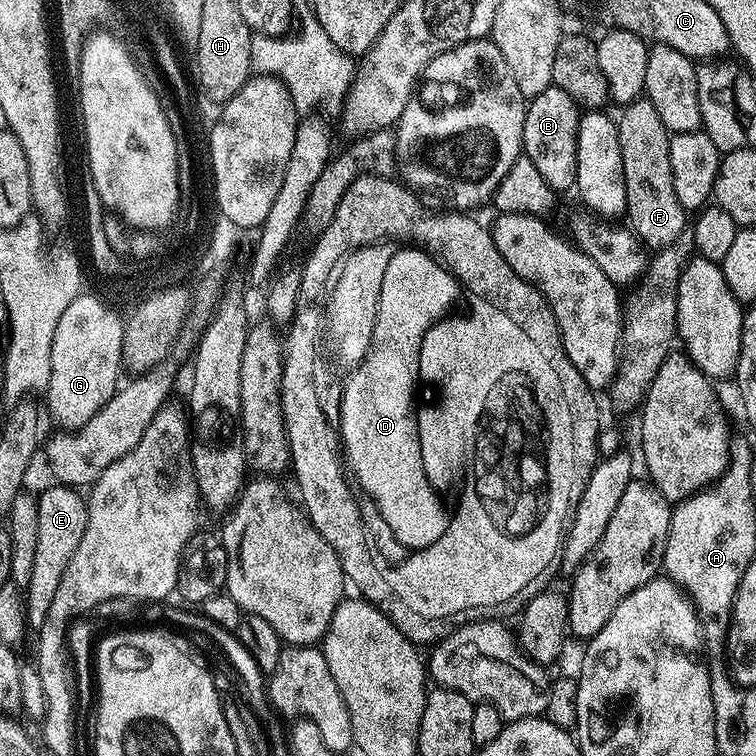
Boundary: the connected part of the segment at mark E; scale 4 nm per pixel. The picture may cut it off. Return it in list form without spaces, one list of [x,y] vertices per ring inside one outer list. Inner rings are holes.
[[[53,486],[44,493],[39,493],[38,508],[38,546],[35,551],[33,574],[26,589],[26,613],[28,623],[38,630],[46,618],[46,610],[50,610],[50,601],[58,590],[58,582],[62,582],[62,574],[66,574],[66,566],[70,558],[74,558],[74,550],[78,550],[78,542],[82,542],[82,534],[86,534],[88,521],[88,505],[85,497],[77,489],[65,486]]]

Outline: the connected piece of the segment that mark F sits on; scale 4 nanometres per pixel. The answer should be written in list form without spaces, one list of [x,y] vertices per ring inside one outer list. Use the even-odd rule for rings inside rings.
[[[647,98],[632,101],[618,116],[616,129],[622,146],[622,174],[626,178],[627,227],[648,250],[672,246],[686,225],[686,213],[674,194],[674,174],[670,170],[670,133],[658,118],[658,110]]]

